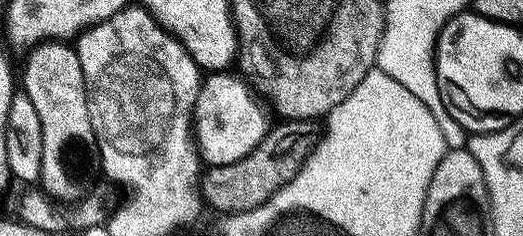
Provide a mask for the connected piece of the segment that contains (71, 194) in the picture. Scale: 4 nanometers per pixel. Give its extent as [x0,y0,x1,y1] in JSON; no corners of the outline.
[25,42,99,204]

